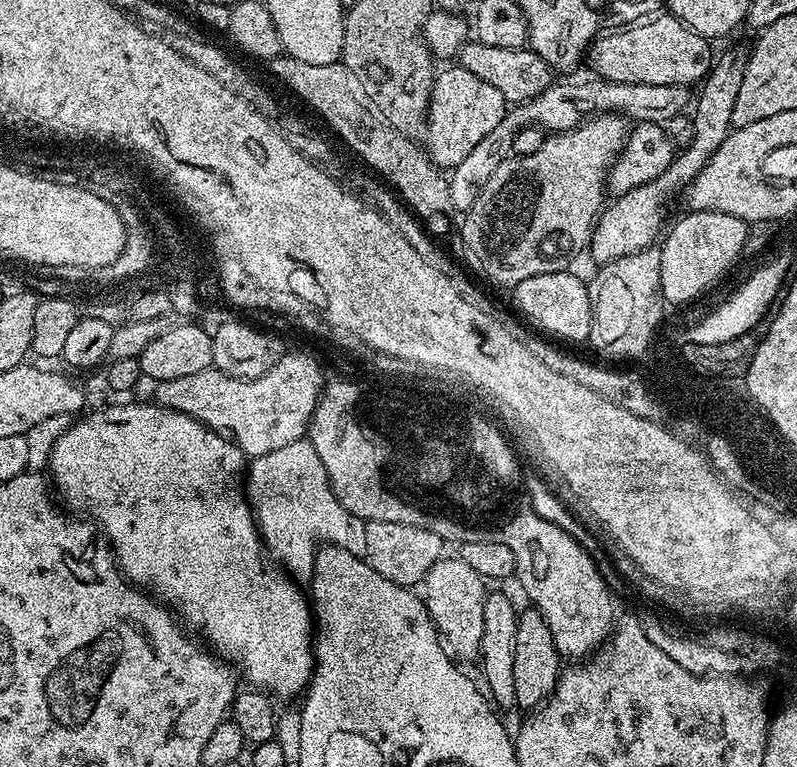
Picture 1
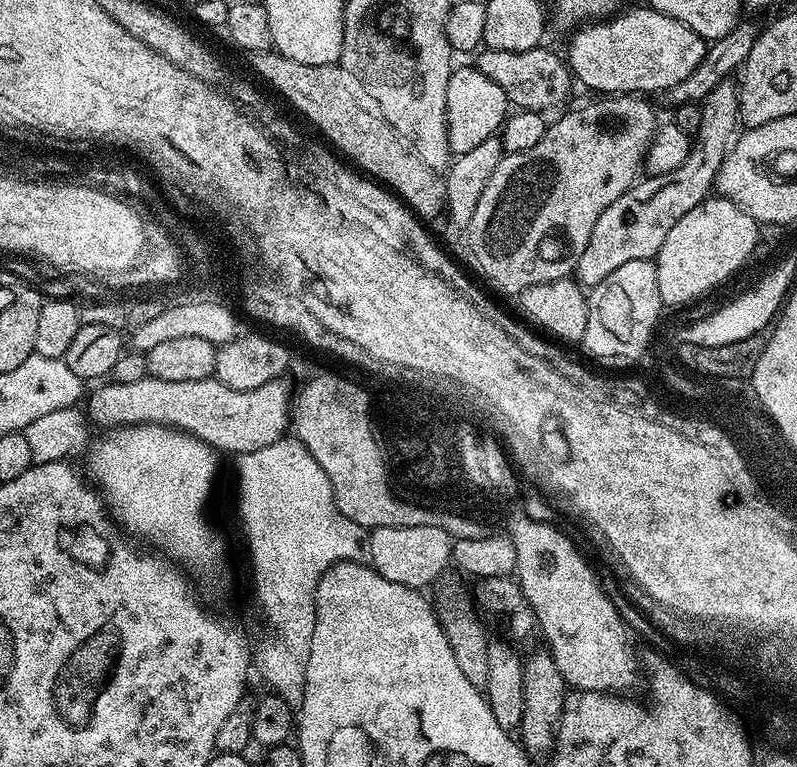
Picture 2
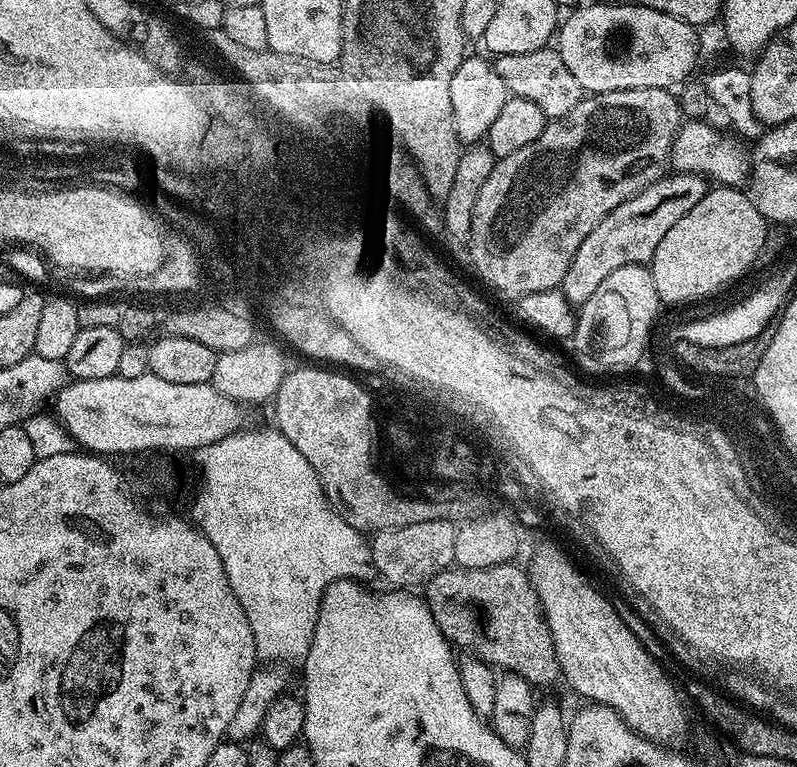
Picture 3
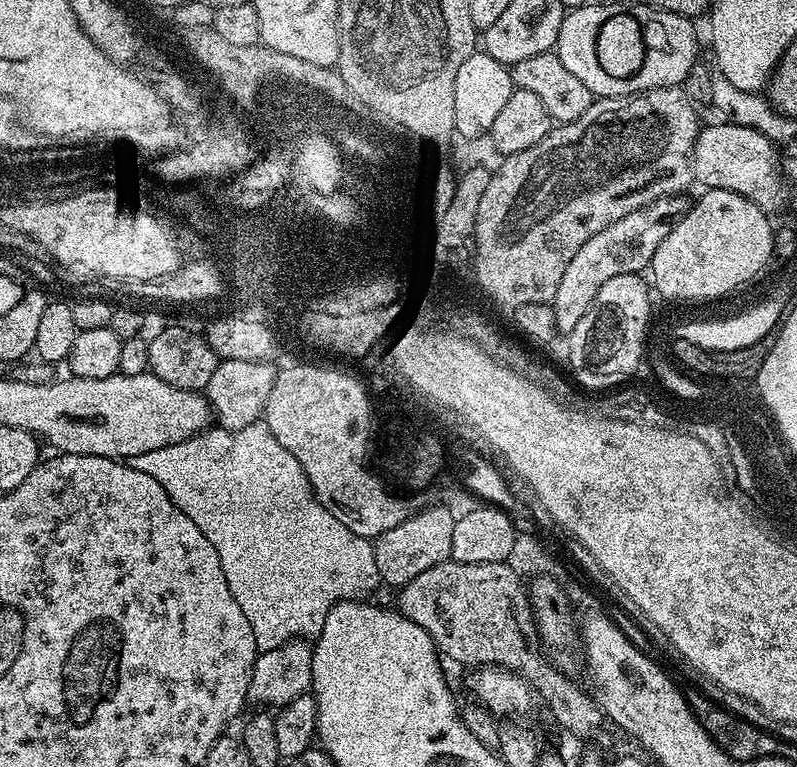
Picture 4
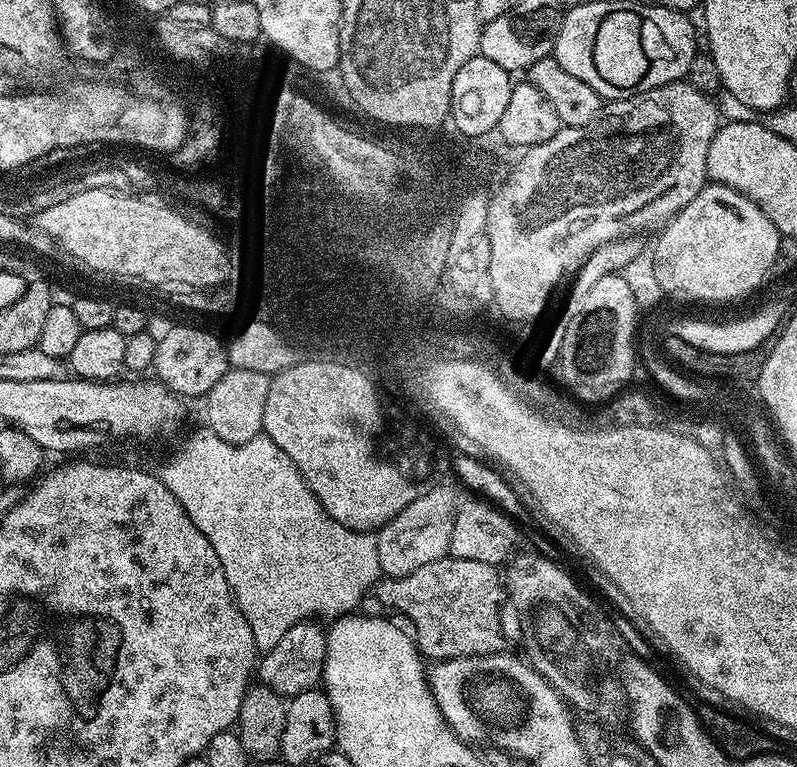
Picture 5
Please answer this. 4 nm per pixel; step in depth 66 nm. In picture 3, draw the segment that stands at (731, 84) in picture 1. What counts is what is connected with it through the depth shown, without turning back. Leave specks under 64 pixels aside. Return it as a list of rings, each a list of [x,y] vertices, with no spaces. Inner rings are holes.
[[[673,173],[652,183],[634,198],[628,199],[602,218],[586,236],[572,259],[570,270],[560,287],[564,297],[574,306],[584,304],[601,286],[603,279],[622,266],[651,263],[654,250],[679,218],[688,214],[705,196],[707,179],[696,173]]]

